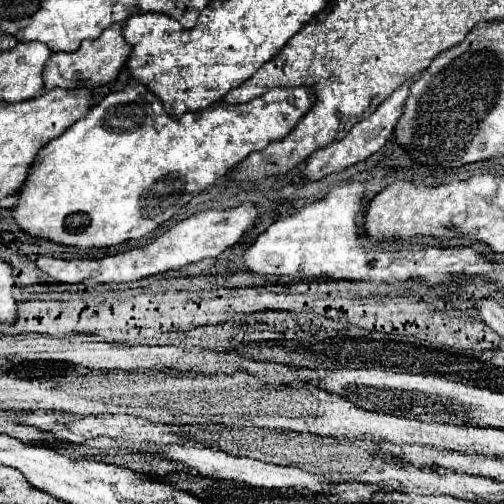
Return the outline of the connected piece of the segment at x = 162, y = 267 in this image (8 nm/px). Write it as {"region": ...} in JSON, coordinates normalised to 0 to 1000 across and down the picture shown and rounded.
{"region":[[[496,399],[476,403],[472,411],[460,411],[460,415],[409,415],[349,442],[325,466],[310,470],[306,482],[294,482],[286,490],[266,490],[266,494],[254,494],[230,506],[194,510],[194,514],[115,514],[103,506],[79,506],[71,514],[71,526],[87,542],[95,542],[107,558],[127,558],[127,562],[171,562],[171,565],[258,562],[294,546],[357,534],[405,510],[437,506],[444,494],[472,482],[484,458],[496,454],[512,438],[512,431],[516,431],[516,419]]]}

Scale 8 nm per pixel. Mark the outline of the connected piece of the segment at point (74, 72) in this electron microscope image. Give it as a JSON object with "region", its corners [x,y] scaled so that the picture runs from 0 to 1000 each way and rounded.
{"region":[[[226,46],[194,77],[167,81],[159,89],[159,97],[151,97],[151,101],[103,105],[99,117],[91,121],[91,141],[87,141],[91,177],[107,177],[107,173],[131,173],[131,177],[135,173],[190,173],[190,169],[206,169],[214,161],[226,161],[230,149],[238,145],[238,137],[250,129],[258,97],[262,93],[242,73],[242,46]]]}

